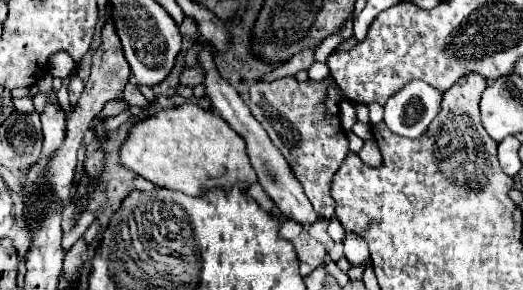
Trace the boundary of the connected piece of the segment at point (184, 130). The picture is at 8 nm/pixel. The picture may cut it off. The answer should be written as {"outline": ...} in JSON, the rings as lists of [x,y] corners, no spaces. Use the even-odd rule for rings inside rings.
{"outline":[[[195,103],[159,109],[157,113],[131,125],[129,135],[127,135],[125,143],[121,145],[119,159],[121,159],[123,167],[141,175],[143,179],[151,181],[157,187],[183,191],[187,195],[197,195],[197,197],[213,187],[231,189],[233,185],[239,185],[241,189],[247,189],[251,183],[257,181],[257,175],[245,153],[245,141],[223,121],[221,115],[217,115],[211,109],[201,109]]]}

